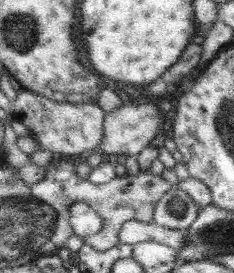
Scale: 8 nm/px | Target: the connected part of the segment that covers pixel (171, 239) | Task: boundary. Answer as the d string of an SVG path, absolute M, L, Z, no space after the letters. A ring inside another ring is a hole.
M136 219L128 220L122 224L119 232L120 245L124 243L155 242L171 247L176 251L183 245L184 230L171 230L154 221L144 223Z

